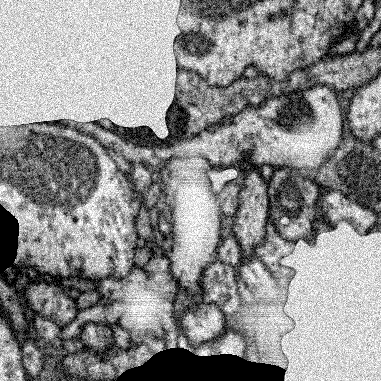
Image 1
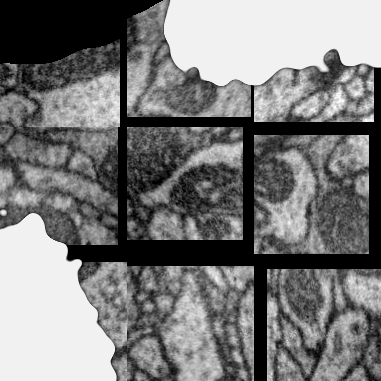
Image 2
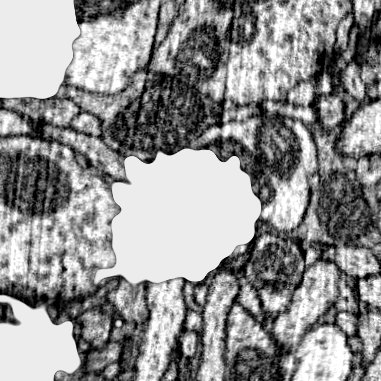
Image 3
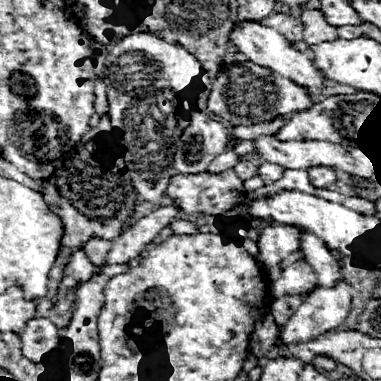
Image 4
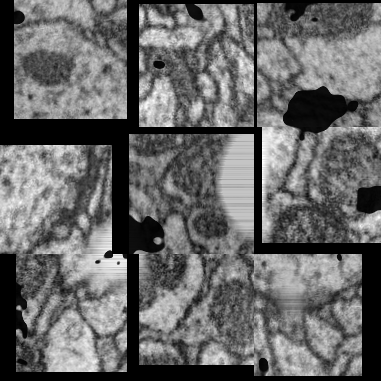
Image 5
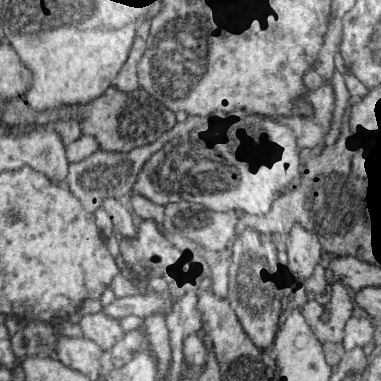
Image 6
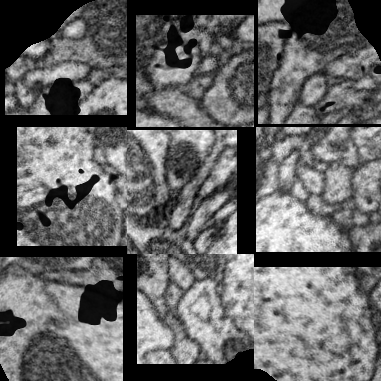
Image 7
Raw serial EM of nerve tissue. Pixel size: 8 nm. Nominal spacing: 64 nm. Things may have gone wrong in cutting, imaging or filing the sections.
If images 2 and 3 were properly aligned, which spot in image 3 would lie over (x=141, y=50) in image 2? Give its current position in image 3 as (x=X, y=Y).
(x=144, y=5)

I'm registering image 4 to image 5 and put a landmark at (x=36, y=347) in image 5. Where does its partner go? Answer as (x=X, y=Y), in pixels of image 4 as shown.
(x=345, y=93)

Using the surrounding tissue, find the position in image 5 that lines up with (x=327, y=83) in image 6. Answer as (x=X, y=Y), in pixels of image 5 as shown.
(x=75, y=236)

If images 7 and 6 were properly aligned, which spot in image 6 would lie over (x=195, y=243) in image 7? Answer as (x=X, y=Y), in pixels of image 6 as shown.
(x=107, y=210)

